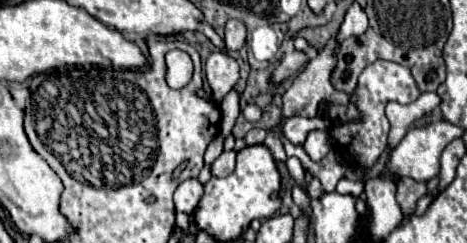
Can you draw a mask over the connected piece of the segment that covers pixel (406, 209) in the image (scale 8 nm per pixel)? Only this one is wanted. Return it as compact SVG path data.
M399 177L395 183L397 183L397 201L399 207L403 209L401 225L405 225L415 215L417 201L427 193L427 183L411 181L409 177Z

